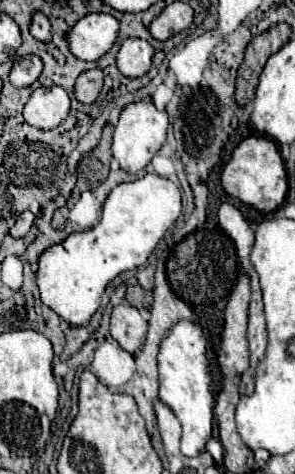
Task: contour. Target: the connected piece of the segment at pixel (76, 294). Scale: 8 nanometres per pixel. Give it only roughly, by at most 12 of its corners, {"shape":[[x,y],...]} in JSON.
{"shape":[[146,173],[94,227],[40,255],[42,303],[86,325],[106,285],[144,265],[180,211]]}

